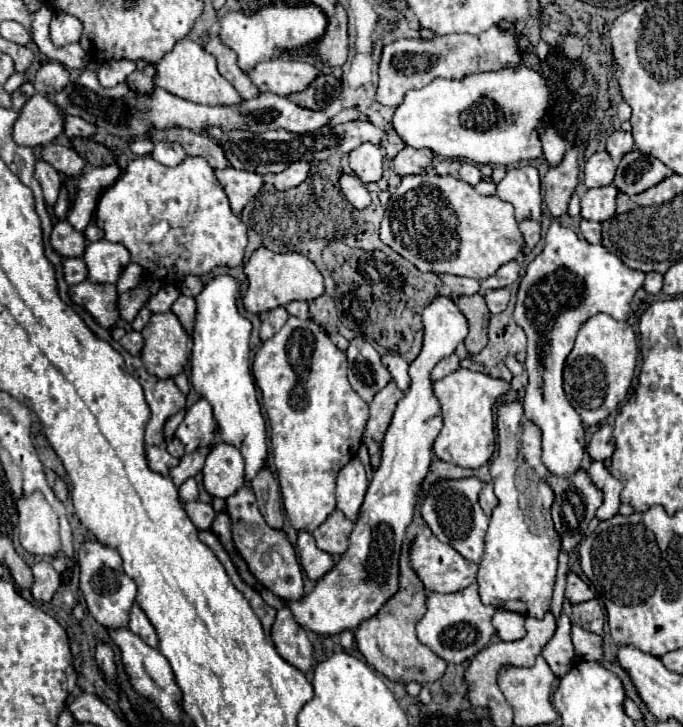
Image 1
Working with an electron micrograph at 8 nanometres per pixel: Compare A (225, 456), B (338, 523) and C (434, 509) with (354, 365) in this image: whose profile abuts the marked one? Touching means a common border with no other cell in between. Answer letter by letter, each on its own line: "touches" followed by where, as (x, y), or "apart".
A: apart
B: apart
C: apart

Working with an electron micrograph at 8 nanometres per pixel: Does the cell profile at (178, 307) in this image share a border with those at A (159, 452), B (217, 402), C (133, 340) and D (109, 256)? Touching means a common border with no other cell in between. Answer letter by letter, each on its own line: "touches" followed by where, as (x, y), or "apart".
A: apart
B: touches (195, 315)
C: apart
D: apart

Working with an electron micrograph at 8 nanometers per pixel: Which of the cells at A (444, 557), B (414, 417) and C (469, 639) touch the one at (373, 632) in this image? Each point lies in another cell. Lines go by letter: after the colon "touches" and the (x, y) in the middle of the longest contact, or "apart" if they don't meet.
A: touches (413, 570)
B: touches (395, 590)
C: touches (417, 636)

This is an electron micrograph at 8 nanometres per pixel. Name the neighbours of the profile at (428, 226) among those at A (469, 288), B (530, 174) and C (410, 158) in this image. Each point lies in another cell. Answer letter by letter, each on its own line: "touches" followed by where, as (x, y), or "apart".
A: touches (462, 276)
B: touches (511, 205)
C: touches (414, 174)

